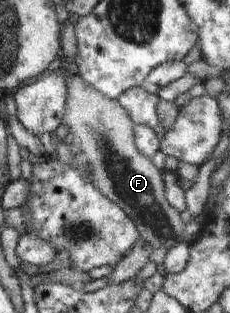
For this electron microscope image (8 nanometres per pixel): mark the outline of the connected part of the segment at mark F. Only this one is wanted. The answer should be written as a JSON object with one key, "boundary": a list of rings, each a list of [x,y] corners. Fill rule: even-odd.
{"boundary":[[[60,56],[57,63],[52,66],[59,72],[63,71],[66,77],[68,90],[66,91],[66,114],[62,117],[63,125],[67,125],[70,138],[83,151],[86,161],[90,166],[89,174],[93,175],[93,185],[110,200],[115,202],[138,227],[139,233],[155,248],[166,247],[167,250],[179,242],[179,239],[186,235],[183,233],[184,222],[179,217],[179,212],[171,207],[171,204],[164,198],[164,183],[162,173],[157,169],[148,157],[142,156],[135,147],[134,126],[129,114],[117,101],[106,98],[100,91],[97,91],[91,84],[88,84],[80,73],[75,71],[73,59]]]}

